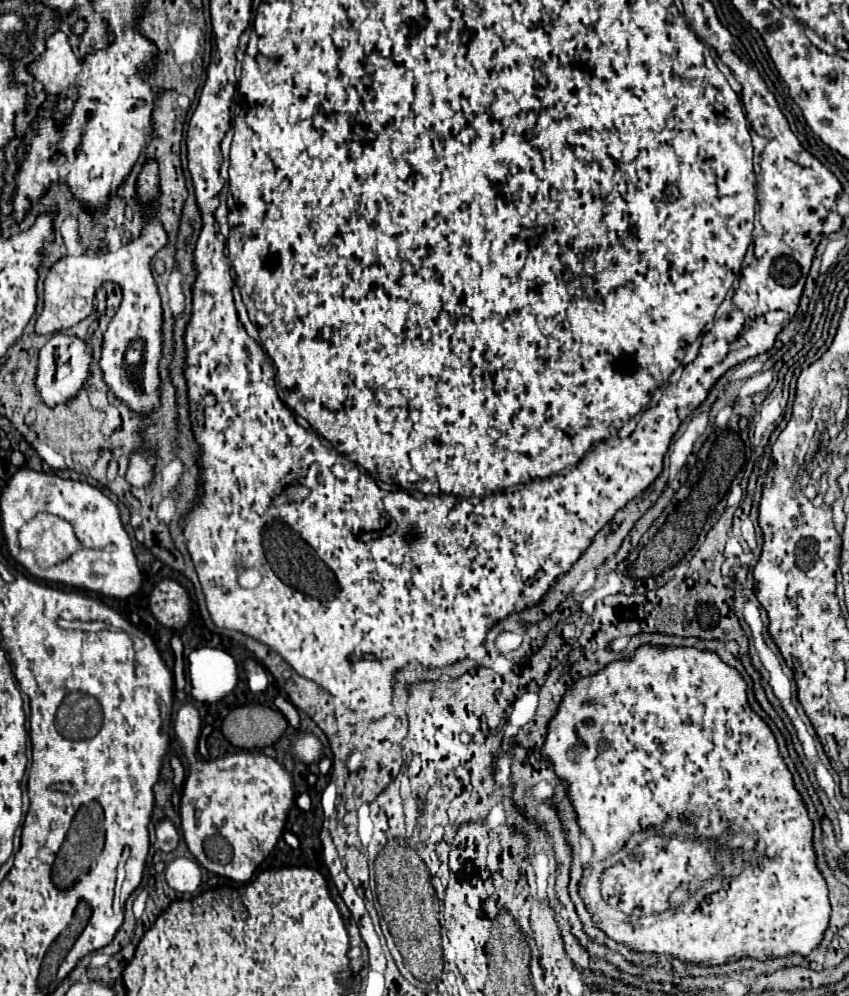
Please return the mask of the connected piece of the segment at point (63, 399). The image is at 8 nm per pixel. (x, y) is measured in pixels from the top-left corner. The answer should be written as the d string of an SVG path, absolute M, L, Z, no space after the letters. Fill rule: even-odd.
M62 332L55 333L42 346L42 350L38 354L38 372L36 372L34 384L40 394L42 404L46 404L48 408L54 408L58 404L66 404L66 402L74 400L90 376L90 362L92 362L92 356L90 356L90 352L86 352L84 340Z

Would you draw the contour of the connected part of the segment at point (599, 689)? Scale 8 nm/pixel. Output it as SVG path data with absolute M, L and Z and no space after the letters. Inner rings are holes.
M642 646L642 648L638 648L638 652L636 652L636 654L634 654L634 658L630 658L630 660L620 660L620 662L612 662L612 664L608 664L608 666L606 666L606 668L604 668L604 670L602 670L602 672L598 672L598 674L594 674L594 676L588 676L588 678L582 678L582 680L580 680L580 682L578 682L578 684L574 684L574 686L572 686L572 688L570 688L570 690L568 690L568 694L566 694L566 696L564 696L564 700L562 700L562 704L560 704L560 708L558 708L558 714L556 714L556 716L554 716L554 718L552 718L552 722L550 722L550 726L556 726L556 728L554 728L554 732L558 732L558 734L554 734L554 762L552 762L552 764L554 764L554 770L556 770L556 774L558 774L558 778L562 778L562 780L564 780L564 782L568 782L568 792L570 792L570 798L572 798L572 802L574 802L574 806L576 806L576 812L578 812L578 822L580 822L580 828L582 828L582 830L584 830L584 834L586 834L586 836L588 836L588 838L590 838L590 840L592 840L592 844L594 844L594 861L591 861L591 862L590 862L590 863L589 863L589 864L587 864L587 865L586 865L586 879L581 879L581 881L580 881L580 884L579 884L579 894L580 894L580 896L582 896L582 898L583 898L583 900L584 900L584 902L585 902L585 904L586 904L586 907L587 907L587 908L588 908L588 911L589 911L589 912L590 912L590 914L594 914L594 920L596 920L596 924L598 924L598 926L600 926L600 928L602 928L602 930L604 930L604 932L606 932L606 934L608 934L608 936L610 936L610 938L614 938L614 940L616 940L616 942L624 942L624 944L628 944L628 946L632 946L632 948L634 948L634 950L644 950L644 952L650 952L650 946L656 946L656 952L662 952L662 954L672 954L672 956L678 956L678 958L682 958L682 960L690 960L690 962L696 962L696 964L724 964L724 962L728 962L728 960L738 960L738 958L740 958L740 956L750 956L750 958L760 958L760 960L764 960L764 958L768 958L768 956L786 956L786 954L790 954L790 952L798 952L798 954L802 954L802 956L808 956L808 954L810 954L810 952L812 952L812 950L814 950L814 948L816 948L816 946L818 946L818 944L820 944L820 940L822 940L822 936L824 936L824 930L826 930L826 928L828 928L828 920L830 920L830 912L832 912L832 908L830 908L830 902L828 902L828 888L826 888L826 882L824 882L824 878L822 878L822 874L820 874L820 872L818 872L818 868L816 868L816 854L814 854L814 850L812 850L812 822L810 822L810 818L808 818L808 812L806 812L806 808L804 808L804 802L802 802L802 798L800 798L800 794L798 794L798 792L796 792L796 788L794 788L794 782L792 782L792 774L790 774L790 772L788 772L788 768L786 768L786 764L784 764L784 760L782 760L782 756L780 756L780 752L778 752L778 744L776 744L776 740L774 740L774 734L772 734L772 732L770 732L770 728L768 728L768 726L766 726L766 722L764 722L764 720L762 720L762 718L760 718L760 716L756 716L756 714L754 714L754 712L752 712L752 710L750 710L750 706L748 706L748 702L746 702L746 682L744 682L744 680L742 680L742 676L740 676L740 674L738 674L738 672L736 672L736 668L730 668L730 666L726 666L726 664L724 664L724 662L722 662L722 660L720 660L720 658L718 658L718 656L716 656L716 654L714 654L714 652L702 652L702 650L696 650L696 648L654 648L654 646ZM586 698L590 698L590 700L594 700L594 702L596 702L596 704L594 704L594 706L582 706L582 700L586 700ZM666 818L672 818L672 820L678 820L678 822L680 822L680 824L678 824L678 832L677 832L677 833L678 833L678 835L679 835L679 838L680 838L680 840L683 840L683 839L691 839L691 838L693 838L693 839L697 839L697 840L686 840L686 842L680 842L680 840L678 840L678 838L676 838L676 836L674 836L674 834L666 834L666 836L662 836L662 834L652 834L652 836L650 836L650 838L648 838L648 840L644 840L644 842L642 842L642 844L640 844L640 848L638 848L638 850L636 850L636 852L634 852L634 854L632 854L632 856L626 856L626 858L624 858L624 860L622 860L622 862L620 862L620 864L616 864L616 866L612 866L612 868L608 868L608 867L610 867L610 866L611 866L611 865L613 865L613 864L615 864L615 863L616 863L616 862L617 862L617 861L619 861L619 860L620 860L620 857L619 857L619 851L620 851L620 848L622 848L622 847L623 847L623 846L625 846L625 845L626 845L626 843L627 843L627 842L628 842L628 838L630 838L630 837L631 837L631 836L632 836L632 835L633 835L633 834L634 834L634 833L635 833L635 832L638 832L638 831L639 831L639 832L643 832L643 830L644 830L644 828L647 828L647 829L650 829L650 830L654 830L654 831L655 831L655 832L656 832L656 831L657 831L657 830L658 830L658 829L659 829L659 828L660 828L660 824L662 824L662 822L664 822L664 820L666 820ZM726 830L730 830L730 832L732 832L732 834L748 834L748 836L750 836L750 838L752 838L752 840L754 840L754 842L756 842L756 850L758 850L758 852L762 852L762 848L764 848L764 856L766 856L766 858L762 858L762 856L760 856L760 854L756 854L756 852L748 852L748 850L742 850L742 848L736 848L736 846L734 846L734 847L730 847L730 848L729 848L729 849L728 849L728 850L725 850L725 851L723 851L723 852L720 852L720 853L715 853L715 854L714 854L714 858L712 858L712 856L710 856L710 854L708 854L708 851L709 851L709 852L710 852L710 849L709 849L709 848L708 848L708 842L706 842L706 840L704 840L704 842L698 842L698 840L700 840L700 839L703 839L703 838L715 838L715 839L717 839L717 838L718 838L718 834L722 834L722 836L724 836L724 834L726 834ZM714 860L715 860L715 864L716 864L716 865L717 865L717 866L718 866L718 867L719 867L719 868L720 868L720 870L724 870L724 869L731 869L731 868L732 868L732 869L735 869L735 868L736 868L736 869L740 869L740 874L738 874L738 878L730 878L730 881L728 881L728 882L727 882L727 883L726 883L726 884L725 884L725 881L723 881L723 880L721 880L721 879L720 879L720 880L718 880L718 883L716 883L716 884L715 884L715 885L717 885L717 884L718 884L718 885L719 885L719 886L718 886L718 887L717 887L717 888L716 888L716 889L715 889L715 890L714 890L714 891L713 891L713 892L711 892L711 893L706 893L706 895L705 895L705 896L704 896L704 897L703 897L703 898L702 898L702 899L701 899L701 900L700 900L700 901L699 901L699 904L698 904L698 906L697 906L697 907L696 907L696 908L695 908L695 909L694 909L694 903L692 903L692 904L691 904L691 905L690 905L690 904L689 904L689 903L688 903L688 902L687 902L687 903L685 903L685 904L683 904L683 905L682 905L682 902L684 902L684 900L686 900L686 898L688 898L688 892L690 892L690 890L694 890L694 888L696 888L696 886L698 886L698 884L700 884L700 882L702 882L702 880L710 880L710 878L714 878L714 876L716 876L716 866L714 866ZM606 868L608 868L608 870L606 870L606 872L604 872L604 876L602 876L602 896L604 896L604 898L606 898L606 900L608 900L608 902L610 902L610 904L612 904L612 906L611 906L611 905L609 905L609 903L608 903L608 902L607 902L607 901L605 901L605 900L604 900L604 899L603 899L603 898L602 898L602 896L601 896L601 893L600 893L600 883L601 883L601 875L602 875L602 872L603 872L603 871L604 871L604 870L605 870L605 869L606 869ZM630 914L634 914L634 916L636 916L636 918L638 918L638 924L636 924L636 926L633 926L633 924L632 924L632 920L634 920L634 916L630 916Z

